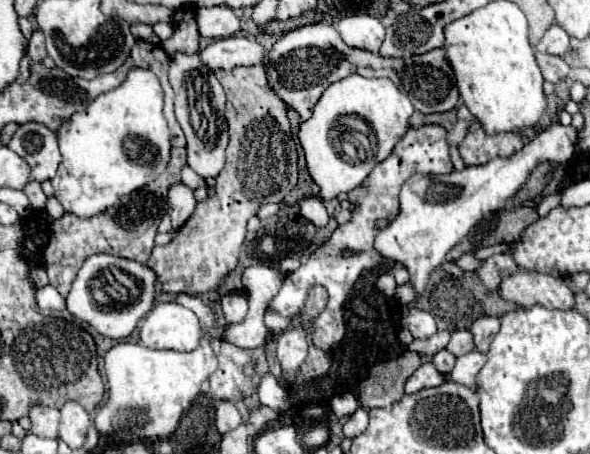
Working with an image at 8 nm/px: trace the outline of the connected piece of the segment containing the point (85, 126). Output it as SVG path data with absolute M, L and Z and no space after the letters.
M134 68L130 70L126 82L118 88L100 94L84 114L74 114L68 122L64 122L58 130L58 142L62 152L62 162L58 166L56 176L52 178L52 186L56 190L58 202L66 212L76 214L78 218L96 216L110 206L114 206L122 196L146 186L156 180L170 162L170 130L166 118L162 114L164 92L158 78L150 70Z

